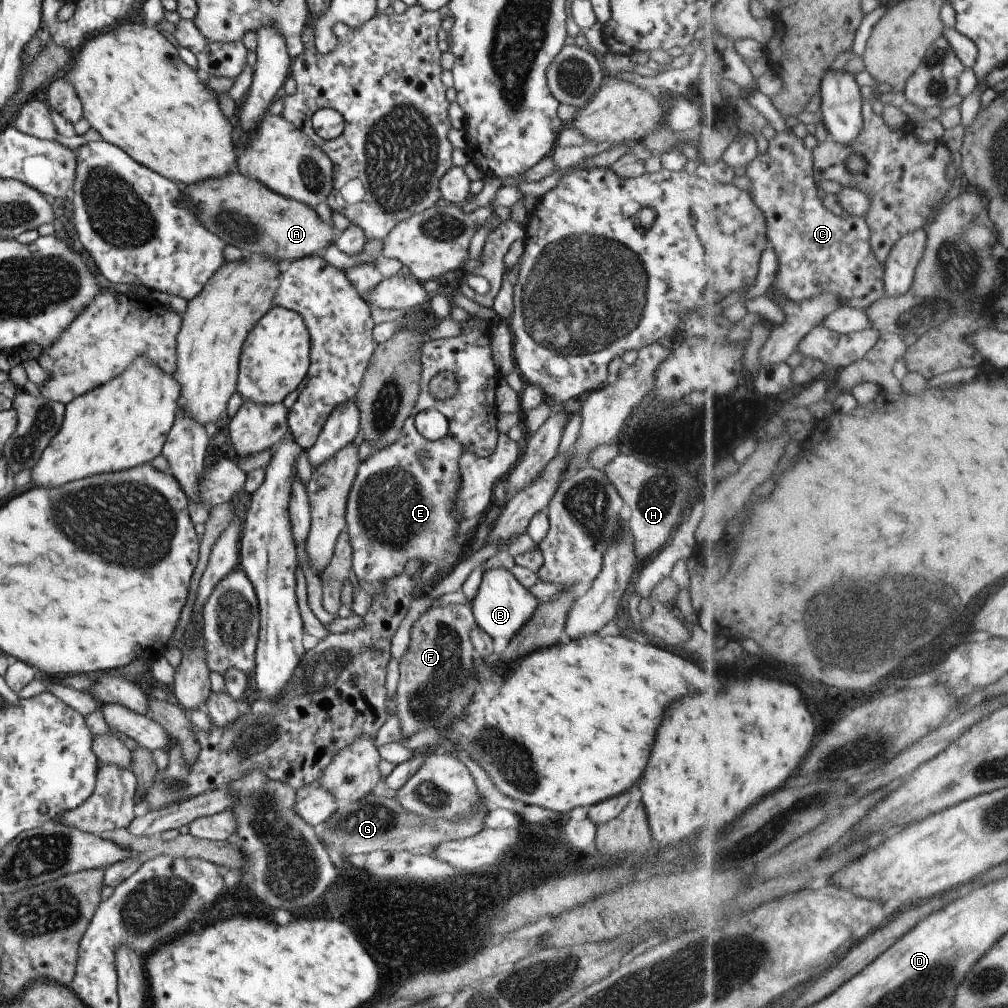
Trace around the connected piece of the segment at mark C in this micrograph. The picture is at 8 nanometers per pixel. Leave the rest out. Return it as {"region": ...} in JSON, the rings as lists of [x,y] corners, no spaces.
{"region":[[[787,128],[769,140],[767,150],[759,152],[744,171],[751,181],[753,200],[768,221],[769,245],[779,257],[779,272],[772,289],[777,292],[777,296],[795,302],[823,294],[837,294],[847,307],[867,309],[886,296],[885,269],[873,250],[872,229],[865,217],[850,215],[843,218],[823,206],[814,176],[814,151],[807,149],[804,140],[795,136],[792,129]]]}

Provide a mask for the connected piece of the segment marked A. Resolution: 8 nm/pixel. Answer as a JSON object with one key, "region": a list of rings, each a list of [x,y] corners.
{"region":[[[232,170],[219,178],[207,178],[197,184],[180,186],[179,206],[189,208],[193,216],[202,222],[209,232],[215,232],[226,244],[223,248],[224,261],[237,261],[241,252],[247,254],[267,254],[269,260],[292,262],[303,256],[321,253],[337,237],[331,222],[323,222],[310,206],[301,204],[280,194],[271,192],[257,180],[243,176]]]}

